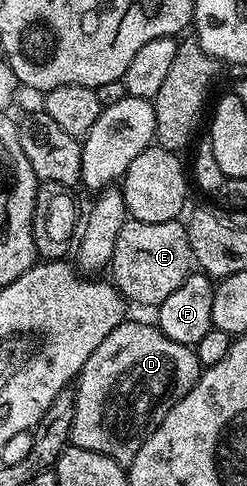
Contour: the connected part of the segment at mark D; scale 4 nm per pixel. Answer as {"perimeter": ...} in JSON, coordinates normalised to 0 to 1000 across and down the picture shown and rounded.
{"perimeter":[[[506,656],[397,704],[304,784],[287,912],[332,926],[429,934],[482,955],[530,955],[575,909],[623,893],[656,860],[794,792],[814,763],[765,710],[672,695],[628,665]]]}

